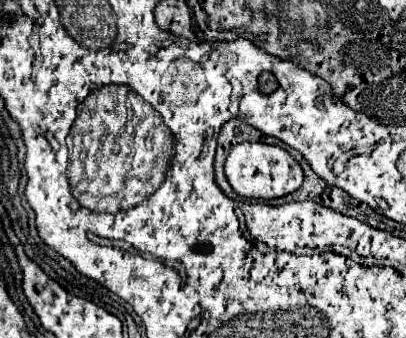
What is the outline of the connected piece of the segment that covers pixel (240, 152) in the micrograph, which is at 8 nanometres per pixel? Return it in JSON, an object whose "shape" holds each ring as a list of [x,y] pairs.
{"shape":[[[238,143],[230,149],[226,161],[224,161],[224,175],[230,183],[230,187],[242,195],[242,197],[252,197],[252,199],[276,199],[284,197],[292,191],[296,191],[302,181],[302,169],[294,161],[294,157],[276,145],[266,145],[266,143]]]}

